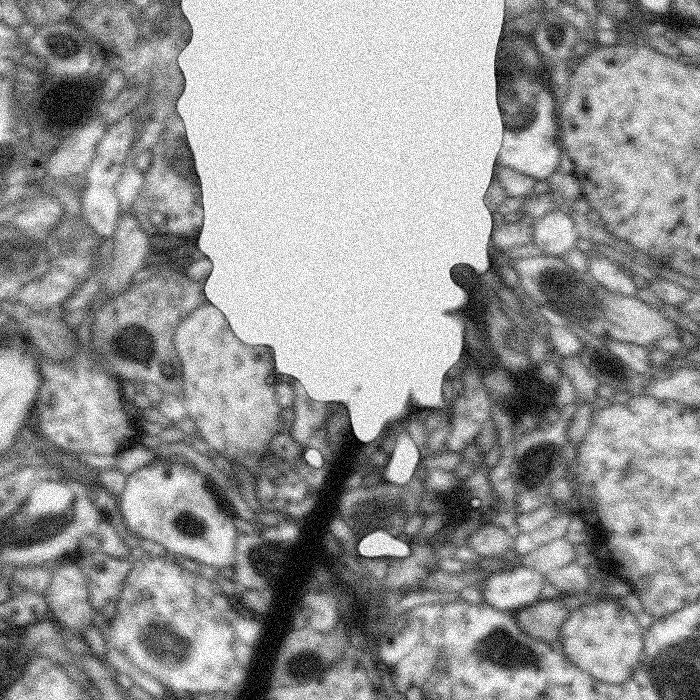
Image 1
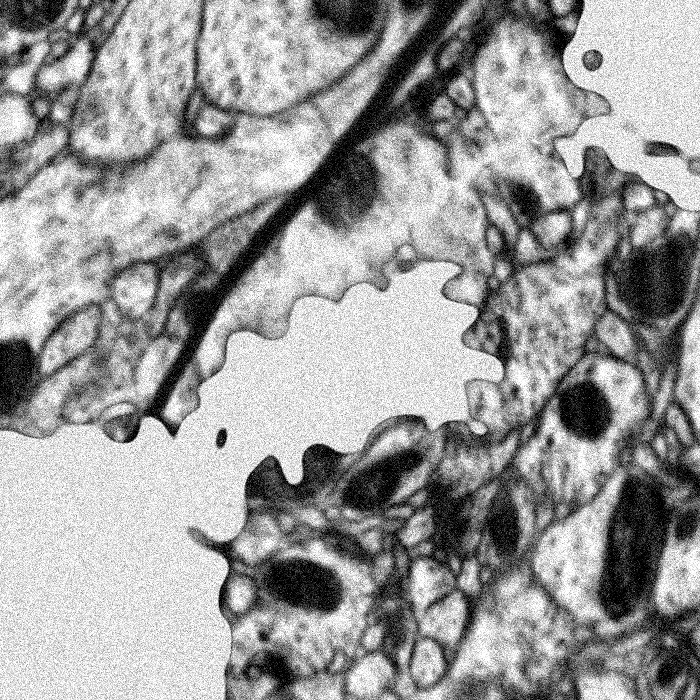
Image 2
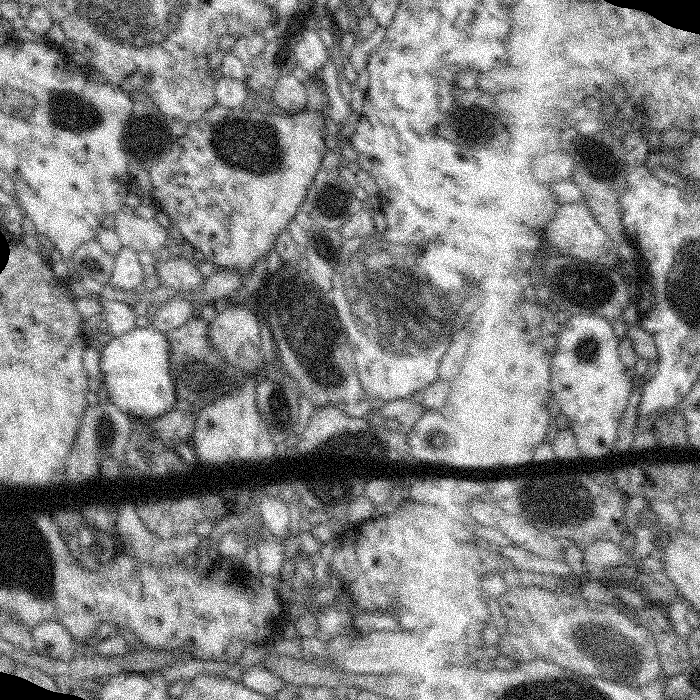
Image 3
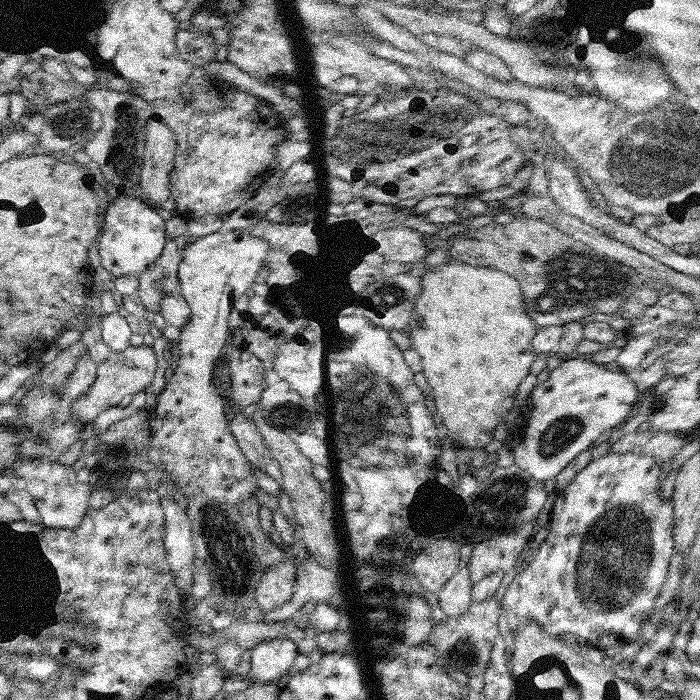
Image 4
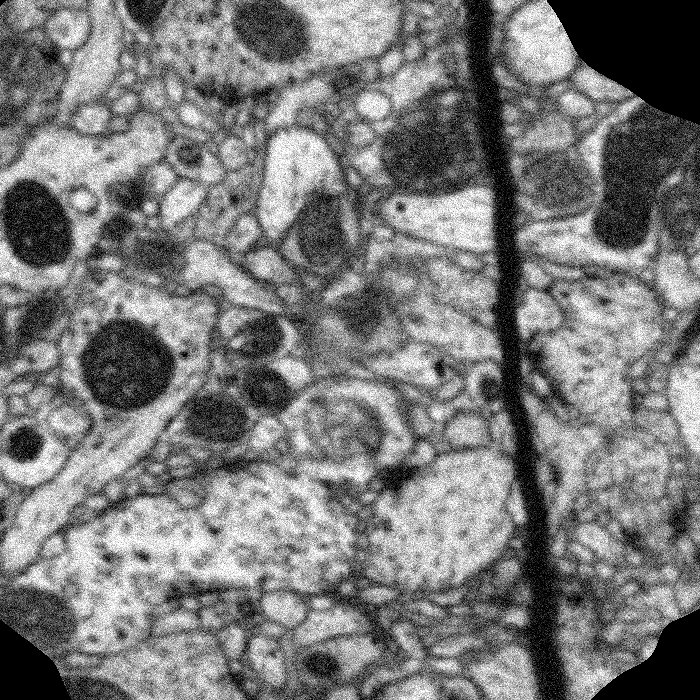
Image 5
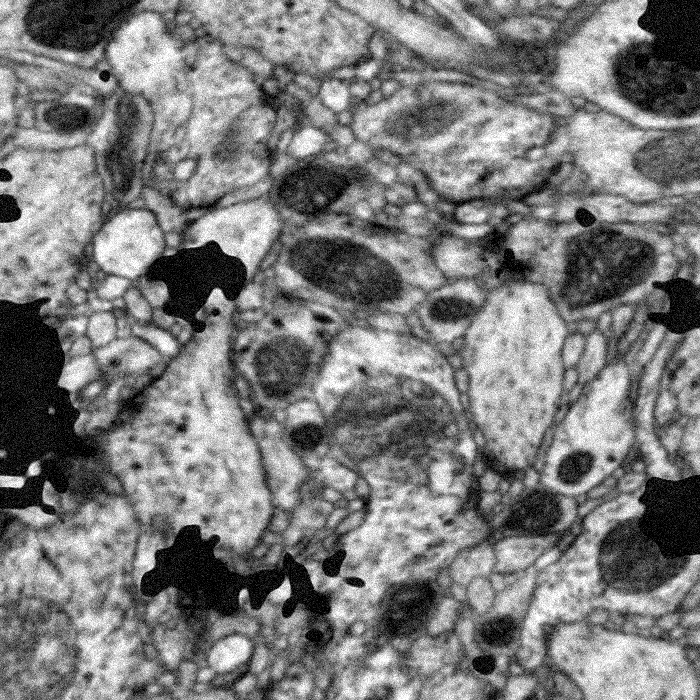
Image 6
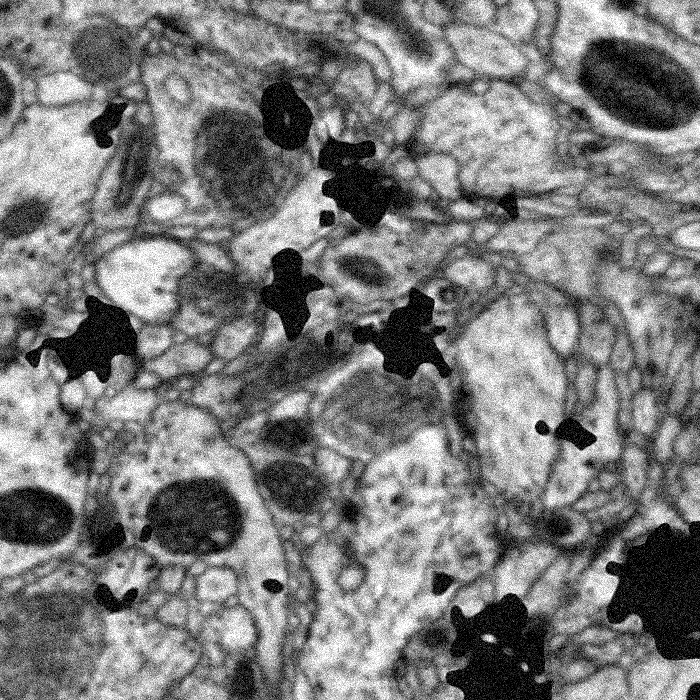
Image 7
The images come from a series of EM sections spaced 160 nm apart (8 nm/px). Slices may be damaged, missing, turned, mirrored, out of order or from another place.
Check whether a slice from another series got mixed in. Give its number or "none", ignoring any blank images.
2

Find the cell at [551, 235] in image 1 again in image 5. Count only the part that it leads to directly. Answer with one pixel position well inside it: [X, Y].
[186, 197]

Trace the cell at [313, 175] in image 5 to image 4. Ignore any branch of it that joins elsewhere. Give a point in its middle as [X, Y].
[133, 233]

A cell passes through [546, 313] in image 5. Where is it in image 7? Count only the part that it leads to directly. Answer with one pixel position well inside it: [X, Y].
[443, 171]

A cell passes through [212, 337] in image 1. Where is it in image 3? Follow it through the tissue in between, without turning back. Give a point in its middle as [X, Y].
[498, 406]

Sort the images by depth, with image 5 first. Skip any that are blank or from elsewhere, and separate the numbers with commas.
5, 7, 3, 6, 4, 1

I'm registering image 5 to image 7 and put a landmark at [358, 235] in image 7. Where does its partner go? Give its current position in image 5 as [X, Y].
[467, 269]

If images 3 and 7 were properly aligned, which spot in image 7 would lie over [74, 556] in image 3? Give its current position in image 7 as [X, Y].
[157, 21]

